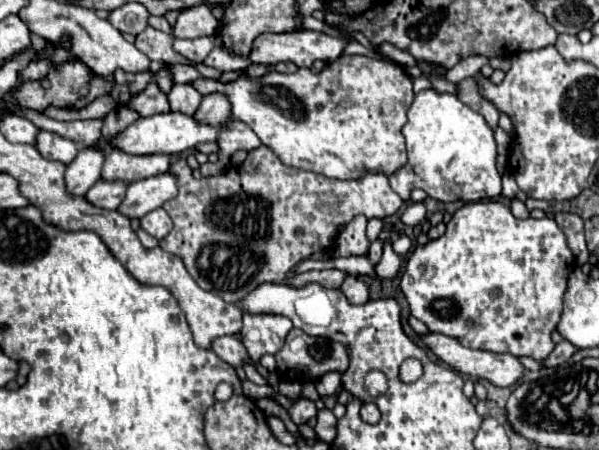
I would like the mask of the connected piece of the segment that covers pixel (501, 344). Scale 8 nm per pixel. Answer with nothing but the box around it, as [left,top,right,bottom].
[401,200,575,360]

